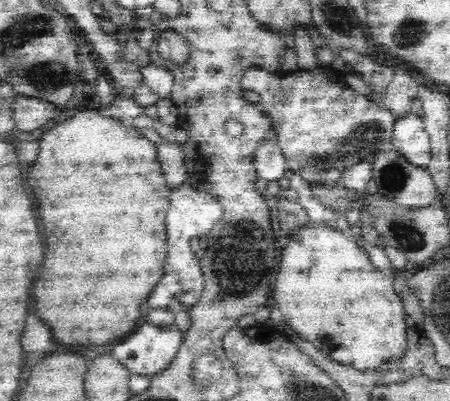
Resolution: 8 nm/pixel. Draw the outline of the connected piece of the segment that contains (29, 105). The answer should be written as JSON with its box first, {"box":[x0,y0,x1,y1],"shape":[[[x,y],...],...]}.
{"box":[12,95,56,133],"shape":[[[24,95],[15,96],[12,113],[17,133],[31,133],[40,126],[46,126],[56,116],[50,102]]]}

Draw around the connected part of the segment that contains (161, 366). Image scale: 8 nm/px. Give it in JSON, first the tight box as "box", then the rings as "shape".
{"box":[111,322,183,379],"shape":[[[143,322],[124,342],[119,342],[111,348],[111,356],[122,363],[131,374],[147,376],[151,379],[167,370],[173,358],[177,356],[182,341],[183,337],[175,324],[154,326],[152,323]]]}

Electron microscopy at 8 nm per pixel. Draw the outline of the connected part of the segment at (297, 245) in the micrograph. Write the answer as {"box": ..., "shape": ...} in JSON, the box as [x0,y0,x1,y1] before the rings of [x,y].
{"box":[272,224,407,370],"shape":[[[324,224],[301,226],[290,244],[283,243],[284,250],[278,264],[274,282],[272,306],[284,315],[285,325],[300,338],[312,342],[324,356],[356,370],[378,370],[386,361],[404,357],[407,327],[404,302],[394,293],[392,280],[376,270],[370,256],[357,244],[348,232]]]}

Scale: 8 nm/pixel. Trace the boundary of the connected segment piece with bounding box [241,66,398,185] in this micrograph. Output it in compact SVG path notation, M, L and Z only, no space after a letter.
M330 66L288 72L288 76L286 72L273 73L250 68L241 78L241 86L260 96L258 104L272 119L274 130L277 131L277 143L287 168L302 176L309 185L336 185L349 166L370 160L375 154L392 149L390 136L398 118L390 114L388 109L373 105L366 96L352 90L344 77L336 74Z

